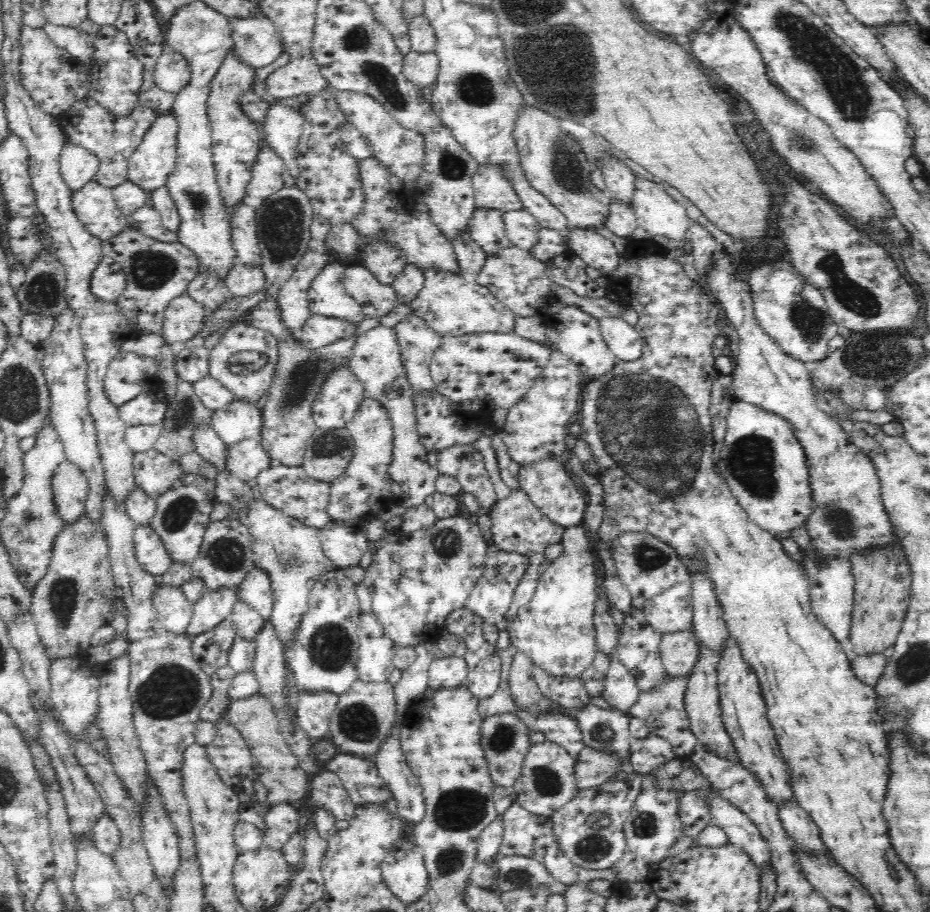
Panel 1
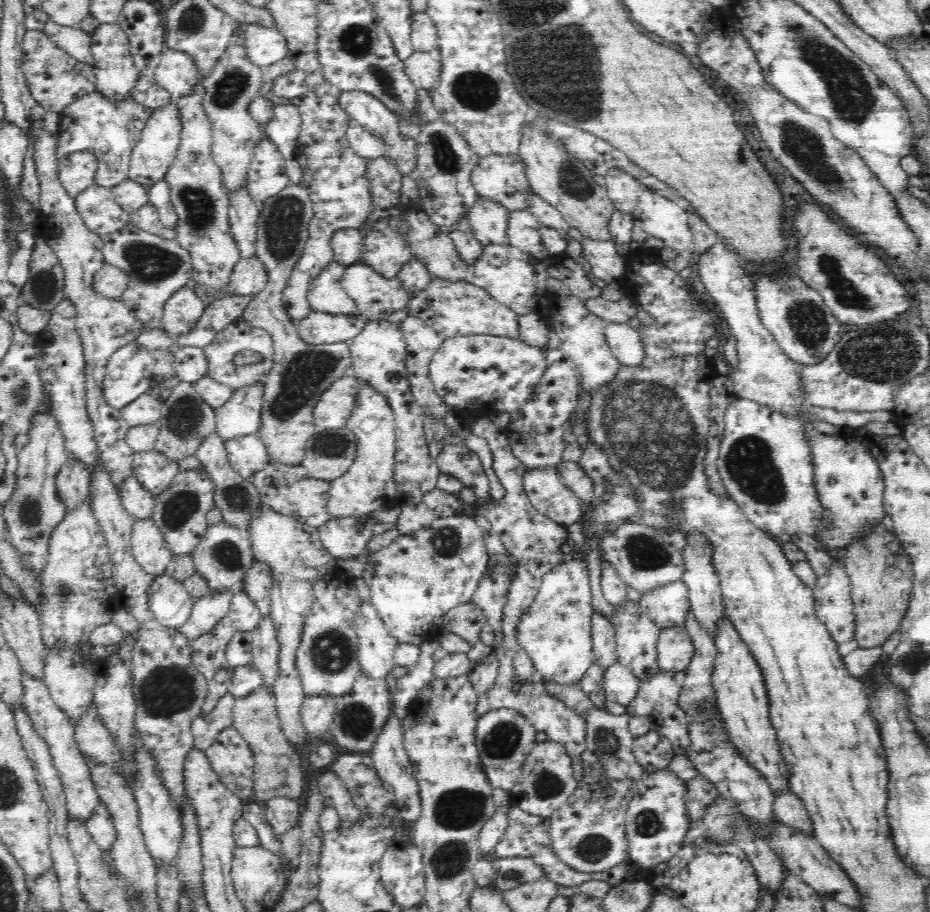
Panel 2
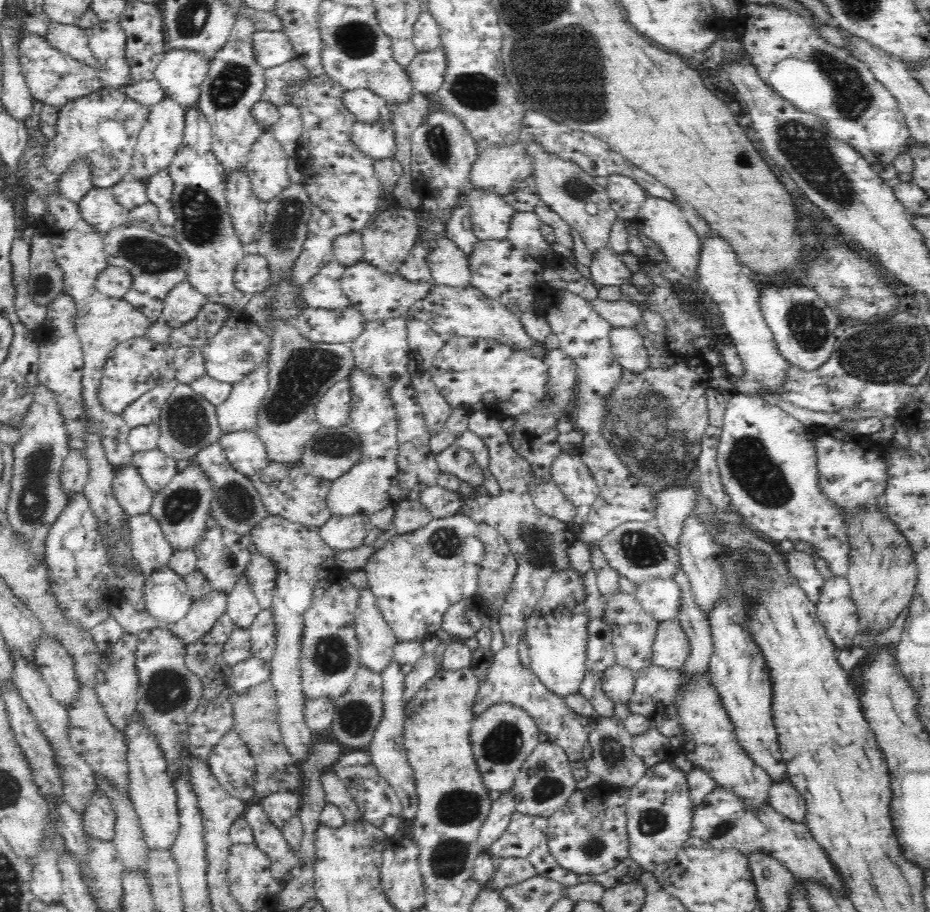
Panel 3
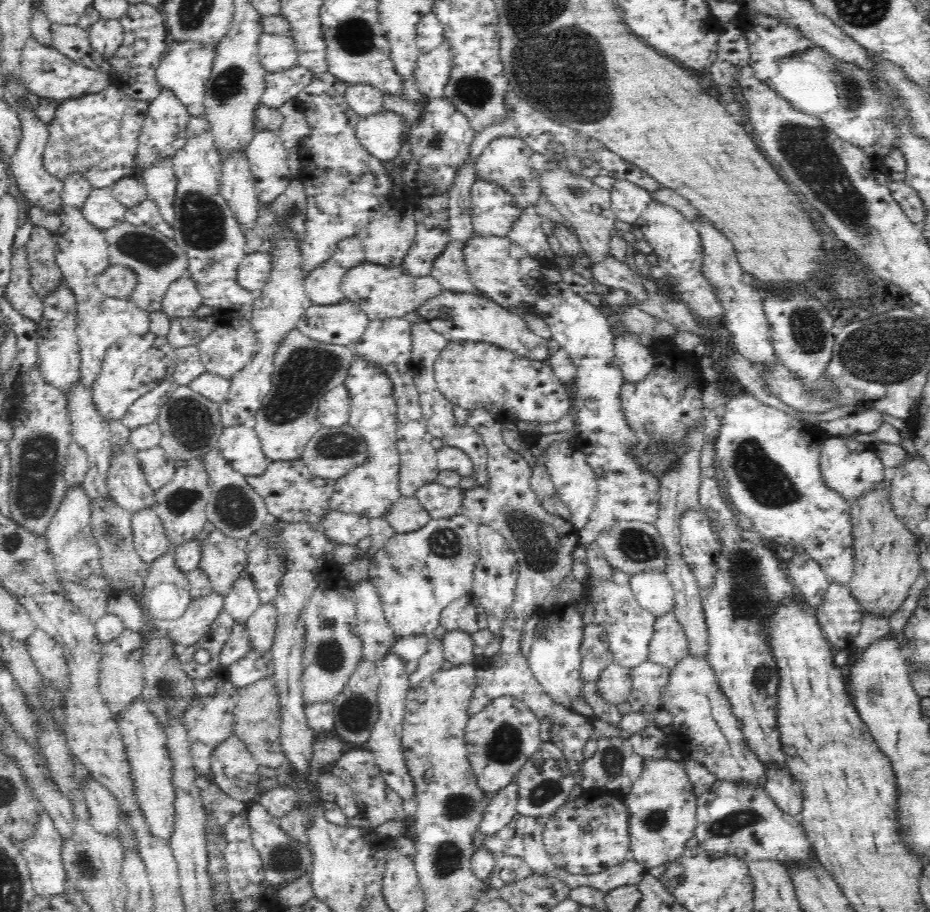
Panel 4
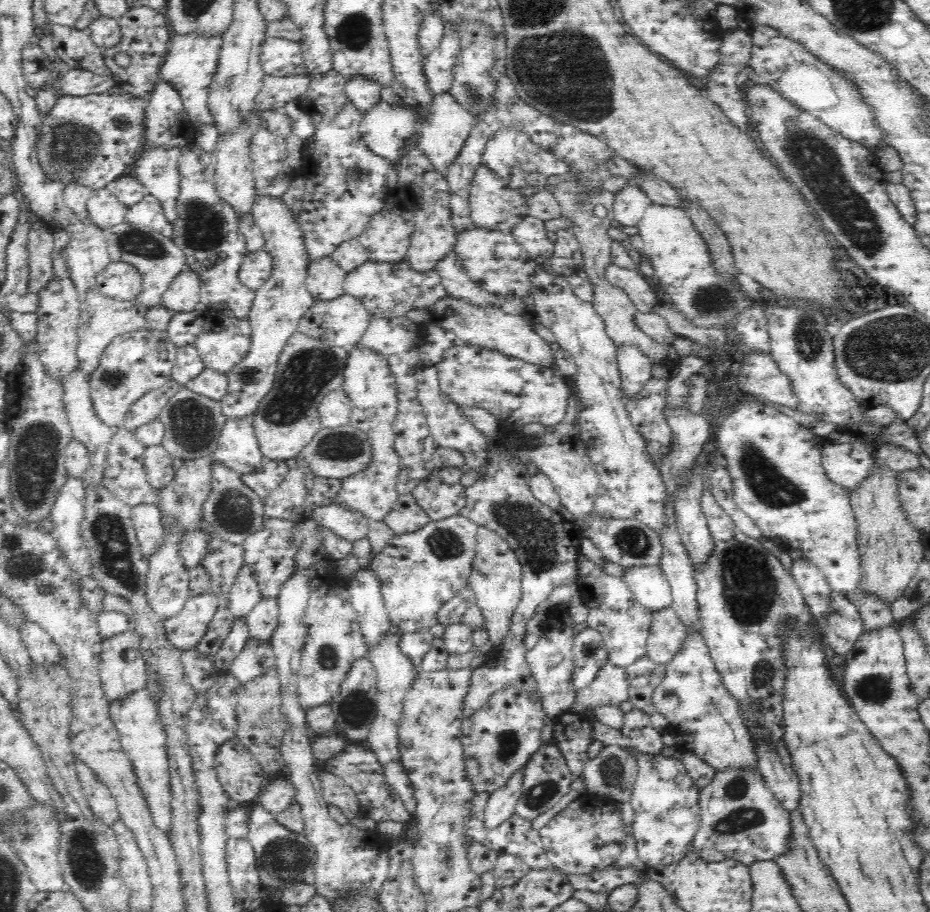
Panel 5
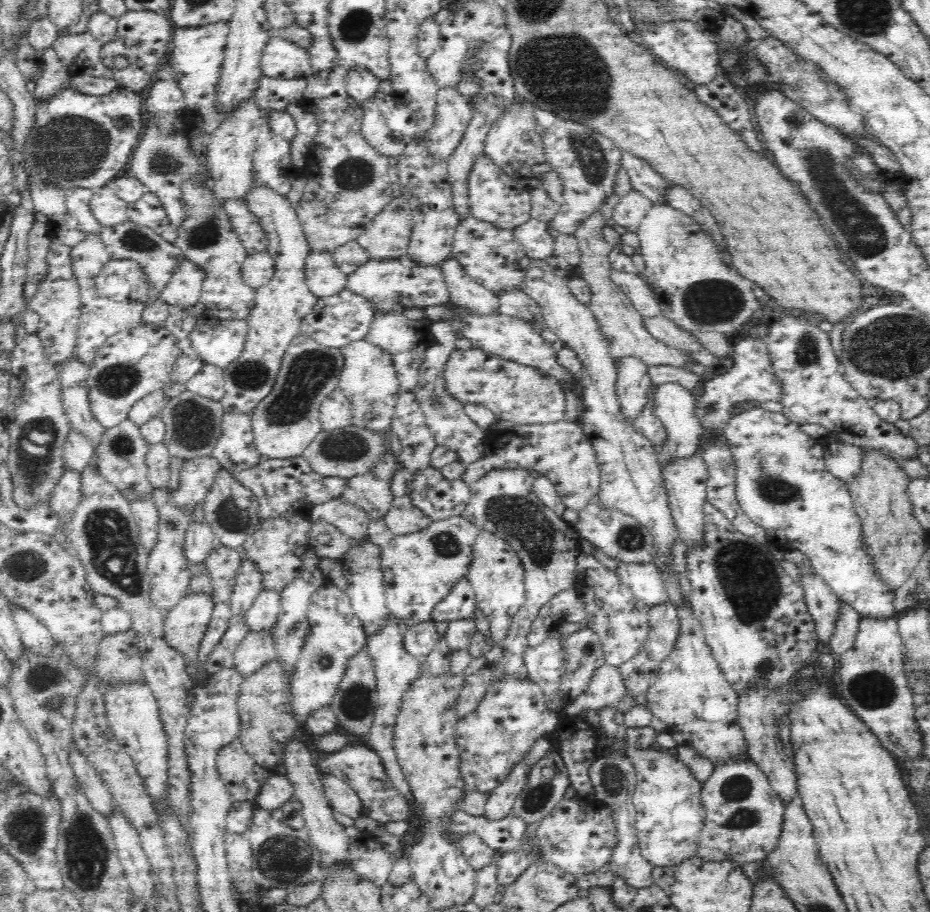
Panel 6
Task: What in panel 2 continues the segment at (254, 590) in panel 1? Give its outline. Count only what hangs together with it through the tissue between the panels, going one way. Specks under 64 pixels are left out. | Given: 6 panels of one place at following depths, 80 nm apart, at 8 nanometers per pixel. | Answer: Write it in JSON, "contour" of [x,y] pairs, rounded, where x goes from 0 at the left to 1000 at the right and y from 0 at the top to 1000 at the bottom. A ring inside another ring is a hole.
{"contour":[[[275,615],[263,628],[260,644],[275,661],[278,670],[289,673],[291,670],[292,624],[284,616]]]}

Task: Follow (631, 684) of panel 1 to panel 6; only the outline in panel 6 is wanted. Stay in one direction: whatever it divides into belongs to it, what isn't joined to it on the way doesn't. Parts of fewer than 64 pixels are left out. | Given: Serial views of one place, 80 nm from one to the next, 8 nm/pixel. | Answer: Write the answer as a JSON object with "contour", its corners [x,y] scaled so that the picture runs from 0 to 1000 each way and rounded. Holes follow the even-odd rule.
{"contour":[[[647,728],[635,741],[632,754],[611,774],[605,774],[606,783],[620,784],[626,779],[643,780],[652,775],[662,775],[673,761],[673,750],[663,730]]]}

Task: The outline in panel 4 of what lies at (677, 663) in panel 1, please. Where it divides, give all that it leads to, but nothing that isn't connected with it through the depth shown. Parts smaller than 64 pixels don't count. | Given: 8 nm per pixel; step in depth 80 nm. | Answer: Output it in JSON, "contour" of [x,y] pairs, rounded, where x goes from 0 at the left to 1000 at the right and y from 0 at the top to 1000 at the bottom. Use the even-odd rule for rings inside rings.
{"contour":[[[724,669],[704,677],[703,692],[697,708],[699,725],[723,732],[741,717],[737,691]]]}

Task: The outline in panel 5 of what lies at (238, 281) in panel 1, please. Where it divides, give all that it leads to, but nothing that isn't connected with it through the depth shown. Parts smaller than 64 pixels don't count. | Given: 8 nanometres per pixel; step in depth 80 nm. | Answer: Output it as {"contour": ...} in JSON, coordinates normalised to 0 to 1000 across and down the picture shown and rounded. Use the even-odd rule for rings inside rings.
{"contour":[[[283,272],[272,277],[267,277],[260,286],[257,306],[262,314],[269,317],[278,317],[291,302],[294,283]]]}

